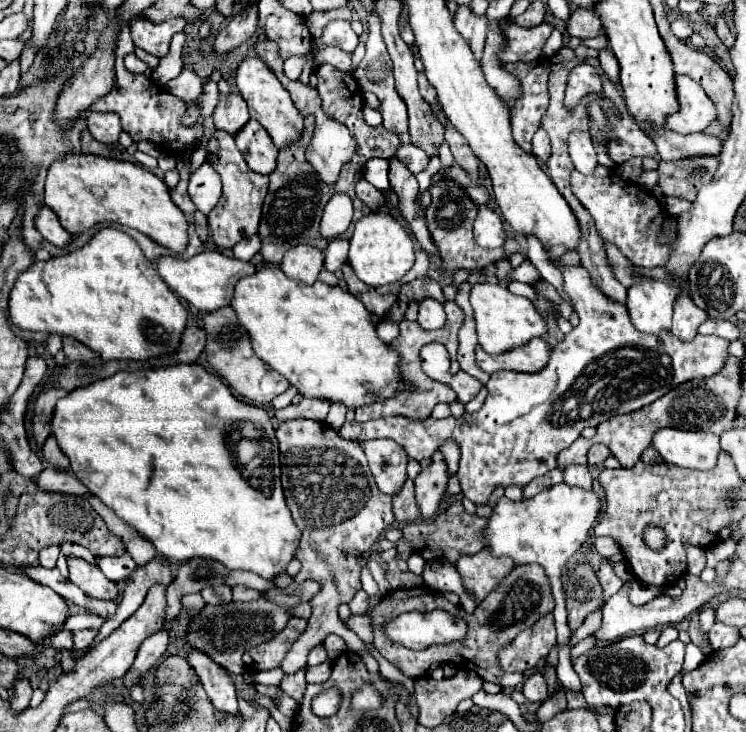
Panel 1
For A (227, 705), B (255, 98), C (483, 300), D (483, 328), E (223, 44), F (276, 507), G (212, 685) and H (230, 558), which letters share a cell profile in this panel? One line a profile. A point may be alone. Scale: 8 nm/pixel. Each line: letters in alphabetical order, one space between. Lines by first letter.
A G
B
C D
E
F H

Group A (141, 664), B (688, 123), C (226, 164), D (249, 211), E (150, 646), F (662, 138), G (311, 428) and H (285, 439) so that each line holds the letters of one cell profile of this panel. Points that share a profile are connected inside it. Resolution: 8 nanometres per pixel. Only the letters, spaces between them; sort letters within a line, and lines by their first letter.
A E
B
C D
F
G H

